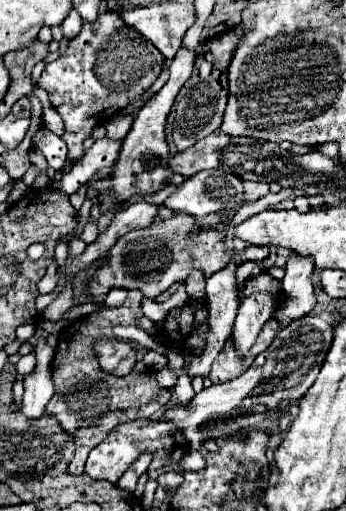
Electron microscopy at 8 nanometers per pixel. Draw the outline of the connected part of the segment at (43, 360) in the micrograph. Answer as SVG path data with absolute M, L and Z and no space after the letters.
M41 336L33 350L35 350L33 354L37 356L37 364L35 364L33 372L29 372L23 378L25 394L23 394L23 406L21 406L21 412L29 420L39 418L45 412L47 402L53 398L51 362L53 362L53 356L55 356L55 346L51 346L47 342L47 338Z

